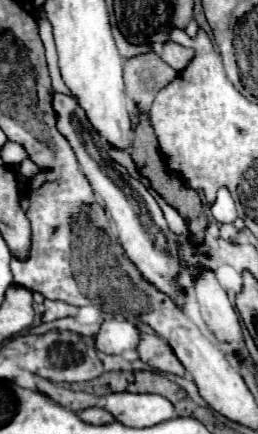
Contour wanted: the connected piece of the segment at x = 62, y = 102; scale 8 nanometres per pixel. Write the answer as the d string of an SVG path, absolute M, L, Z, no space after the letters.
M54 92L52 94L52 108L58 114L56 116L56 128L60 134L64 134L64 138L72 146L84 176L92 184L94 194L102 200L106 212L110 214L112 222L116 224L118 238L120 238L120 244L124 246L126 256L134 262L134 266L140 270L140 274L148 282L152 282L160 292L170 294L172 292L170 282L174 282L178 272L180 272L178 250L176 250L178 246L174 242L174 234L168 230L168 224L166 224L154 196L150 194L150 190L140 180L130 178L124 168L116 166L110 160L100 136L96 132L92 132L90 122L86 120L86 116L82 114L82 108L74 102L72 96Z

